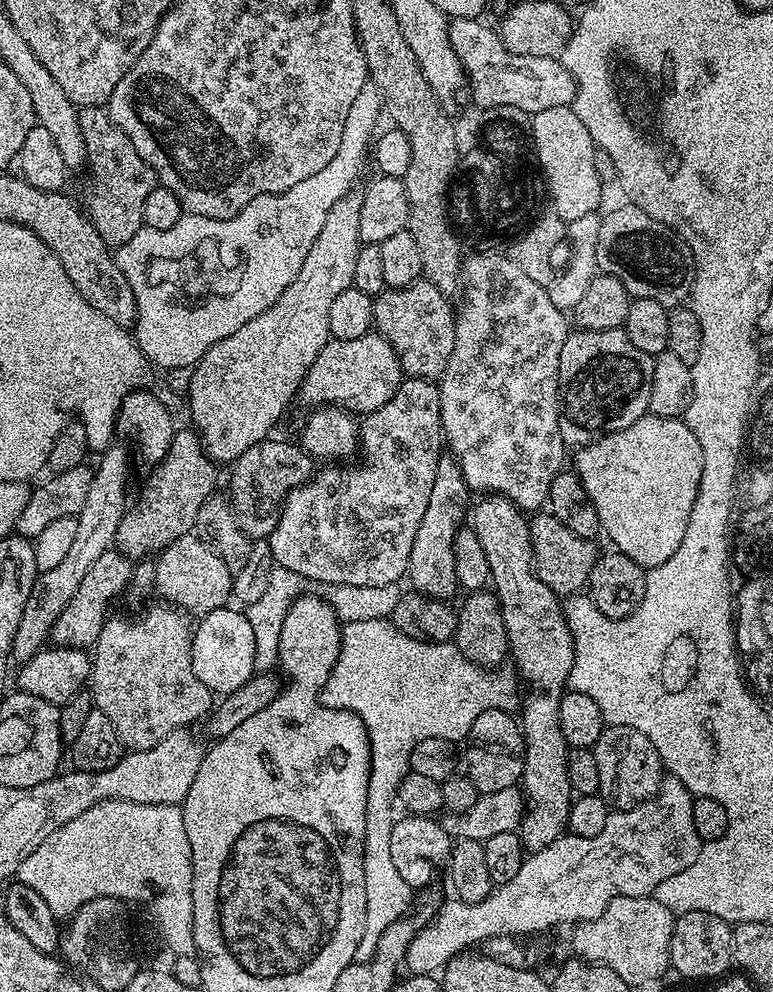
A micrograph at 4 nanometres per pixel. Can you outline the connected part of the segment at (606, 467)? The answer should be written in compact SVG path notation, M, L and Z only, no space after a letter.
M649 414L626 430L609 432L593 440L596 441L577 454L574 471L598 510L603 535L612 539L615 551L626 554L639 568L662 566L682 546L682 538L686 538L686 522L690 522L702 478L702 446L698 446L698 438L694 438L683 419Z

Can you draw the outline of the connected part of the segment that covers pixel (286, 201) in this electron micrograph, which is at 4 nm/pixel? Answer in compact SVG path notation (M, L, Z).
M366 83L350 105L350 114L346 114L346 130L342 134L338 154L334 154L334 158L330 158L330 162L326 162L314 178L306 178L306 182L298 182L298 186L290 186L290 190L285 192L254 198L254 202L246 205L237 216L225 220L185 214L174 226L170 226L170 230L140 228L130 242L115 249L116 264L126 282L130 282L130 290L134 290L136 299L134 337L142 354L153 366L165 370L191 369L204 357L206 350L214 346L214 342L230 338L234 330L246 326L250 318L258 318L262 310L278 302L282 290L298 278L298 270L302 270L306 254L310 254L310 246L314 246L314 240L322 234L330 206L353 191L355 184L352 183L359 178L364 159L365 162L369 159L370 145L380 116L382 120L380 92L375 84Z

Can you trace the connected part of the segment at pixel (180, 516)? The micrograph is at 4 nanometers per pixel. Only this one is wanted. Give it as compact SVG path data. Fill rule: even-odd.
M177 431L173 435L168 452L155 465L152 477L140 492L140 501L127 509L118 526L115 551L127 556L133 562L155 557L169 548L174 541L189 535L196 527L198 509L202 502L217 491L217 465L208 457L202 441L195 431Z

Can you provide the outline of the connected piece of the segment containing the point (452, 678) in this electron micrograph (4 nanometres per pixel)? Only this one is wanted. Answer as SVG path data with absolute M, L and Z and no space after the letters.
M391 619L387 620L370 620L368 622L350 622L344 624L340 634L340 653L334 662L334 666L330 670L328 680L320 690L320 702L327 708L345 708L346 711L354 713L364 724L364 729L368 732L368 745L370 746L370 754L372 755L372 763L368 770L368 789L366 790L366 834L364 835L364 873L366 874L366 928L376 928L376 933L382 935L386 930L386 926L390 926L401 916L405 915L413 907L414 889L405 882L402 874L398 874L394 862L390 855L390 830L394 823L394 815L392 816L392 804L397 803L396 791L402 782L402 778L408 775L410 769L408 759L414 750L414 746L418 746L418 742L424 741L426 738L446 738L453 742L460 742L465 739L470 730L470 726L474 722L474 718L478 718L478 714L482 714L486 710L502 710L503 712L515 713L522 704L522 692L516 689L516 680L518 676L515 671L504 672L505 670L489 670L479 668L474 662L467 660L455 646L455 643L447 644L427 644L426 642L418 642L414 638L406 638L406 634L402 634L392 624Z

